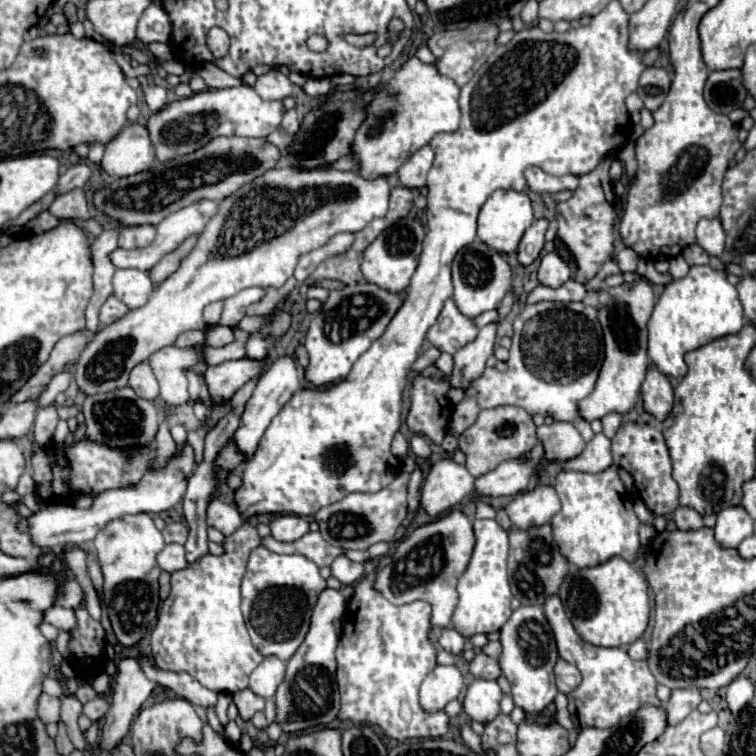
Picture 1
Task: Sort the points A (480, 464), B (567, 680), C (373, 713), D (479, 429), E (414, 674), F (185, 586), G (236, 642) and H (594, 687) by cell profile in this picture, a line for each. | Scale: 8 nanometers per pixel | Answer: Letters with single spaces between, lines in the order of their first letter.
A D
B
C E
F G
H

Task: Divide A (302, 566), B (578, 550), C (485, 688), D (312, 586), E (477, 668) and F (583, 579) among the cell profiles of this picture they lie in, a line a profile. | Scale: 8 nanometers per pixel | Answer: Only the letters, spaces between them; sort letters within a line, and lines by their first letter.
A D
B
C
E
F

